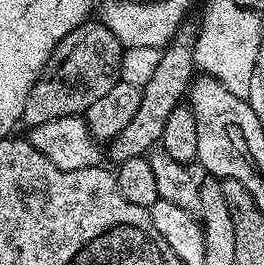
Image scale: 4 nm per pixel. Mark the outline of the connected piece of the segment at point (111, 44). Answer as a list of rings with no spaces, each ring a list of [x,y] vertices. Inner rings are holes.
[[[89,19],[71,29],[54,47],[46,67],[42,67],[34,87],[30,87],[30,95],[26,95],[23,124],[31,127],[50,123],[50,119],[87,114],[89,107],[121,80],[120,64],[124,56],[125,50],[102,20]]]

